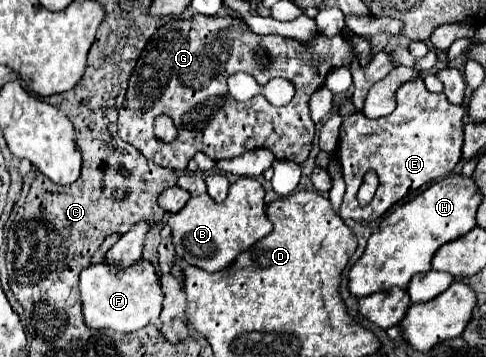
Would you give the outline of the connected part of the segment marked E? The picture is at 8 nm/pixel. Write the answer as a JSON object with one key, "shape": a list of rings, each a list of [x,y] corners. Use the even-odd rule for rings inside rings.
{"shape":[[[420,77],[404,83],[396,91],[396,109],[386,117],[368,119],[354,111],[350,101],[344,103],[340,107],[340,117],[344,123],[340,127],[338,163],[346,181],[346,193],[338,211],[340,217],[374,221],[408,193],[430,181],[450,175],[462,157],[464,115],[466,109],[462,105],[448,103],[444,93],[430,93]],[[366,171],[374,171],[378,175],[378,189],[374,199],[366,207],[360,207],[356,193]]]}

